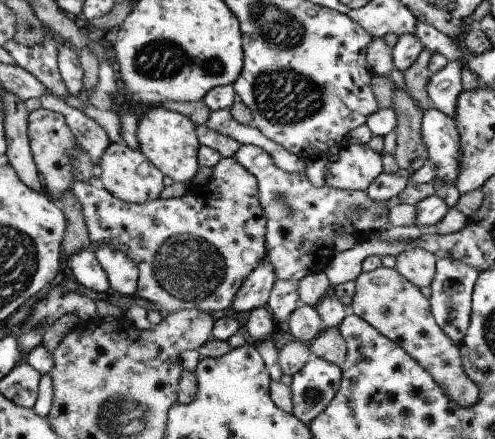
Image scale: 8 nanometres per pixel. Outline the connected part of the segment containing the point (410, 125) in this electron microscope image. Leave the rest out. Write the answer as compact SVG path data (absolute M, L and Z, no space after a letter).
M395 87L393 94L392 109L397 115L397 144L393 156L400 169L412 174L422 169L428 159L420 136L423 111L402 88Z

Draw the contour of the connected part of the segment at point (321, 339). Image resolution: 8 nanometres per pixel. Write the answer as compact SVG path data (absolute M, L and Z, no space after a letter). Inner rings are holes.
M324 328L308 346L312 356L324 358L340 368L344 364L347 345L338 328Z

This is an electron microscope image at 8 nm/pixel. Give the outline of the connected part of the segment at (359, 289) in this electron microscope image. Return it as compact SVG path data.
M382 266L374 271L363 272L354 280L356 290L351 305L352 313L408 352L426 372L432 374L436 384L440 384L440 388L444 388L454 402L464 408L476 404L478 392L470 392L474 390L474 382L470 382L464 374L459 344L448 338L446 332L438 326L432 316L429 299L420 288L405 280L395 269Z

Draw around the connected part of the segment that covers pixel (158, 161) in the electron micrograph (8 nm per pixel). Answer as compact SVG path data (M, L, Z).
M161 106L149 108L139 113L137 138L140 151L164 176L170 177L175 183L191 184L191 180L201 168L198 162L201 145L195 126L190 118L178 112L166 110Z

